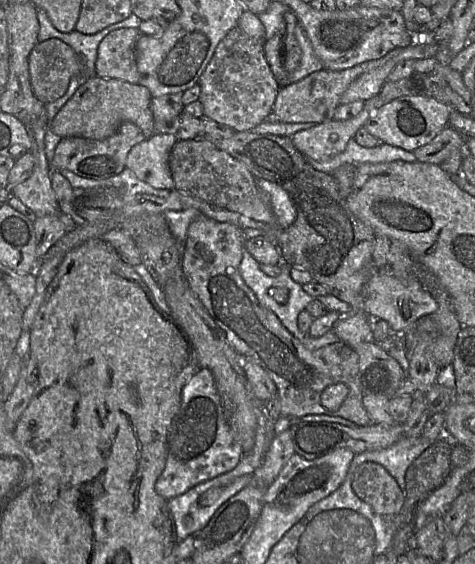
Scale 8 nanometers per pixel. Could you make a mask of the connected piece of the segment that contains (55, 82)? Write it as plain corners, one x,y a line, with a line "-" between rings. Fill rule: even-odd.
59,39
37,43
29,55
32,91
44,105
59,99
66,92
70,80
80,71
78,55

